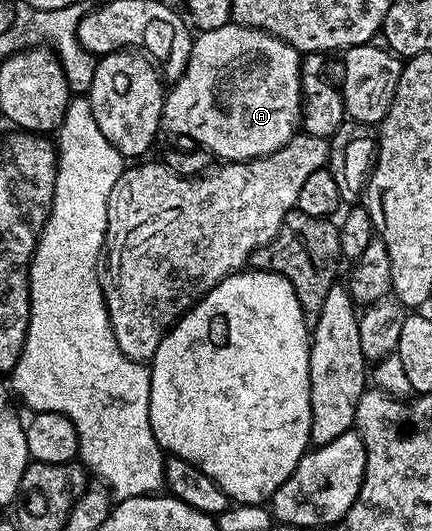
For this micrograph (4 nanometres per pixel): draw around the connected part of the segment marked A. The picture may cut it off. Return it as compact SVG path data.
M229 22L218 30L200 32L193 39L186 70L167 89L163 127L180 136L189 136L193 145L207 150L224 162L257 160L274 154L300 128L300 62L302 54L294 46L260 28Z

